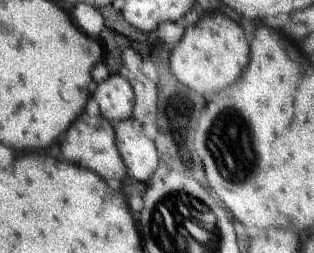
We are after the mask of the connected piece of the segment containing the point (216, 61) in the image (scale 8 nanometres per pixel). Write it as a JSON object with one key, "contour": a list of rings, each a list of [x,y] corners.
{"contour":[[[204,16],[197,24],[185,28],[185,34],[170,54],[172,74],[180,84],[198,94],[213,96],[217,91],[234,84],[248,64],[248,44],[242,28],[224,16]]]}

